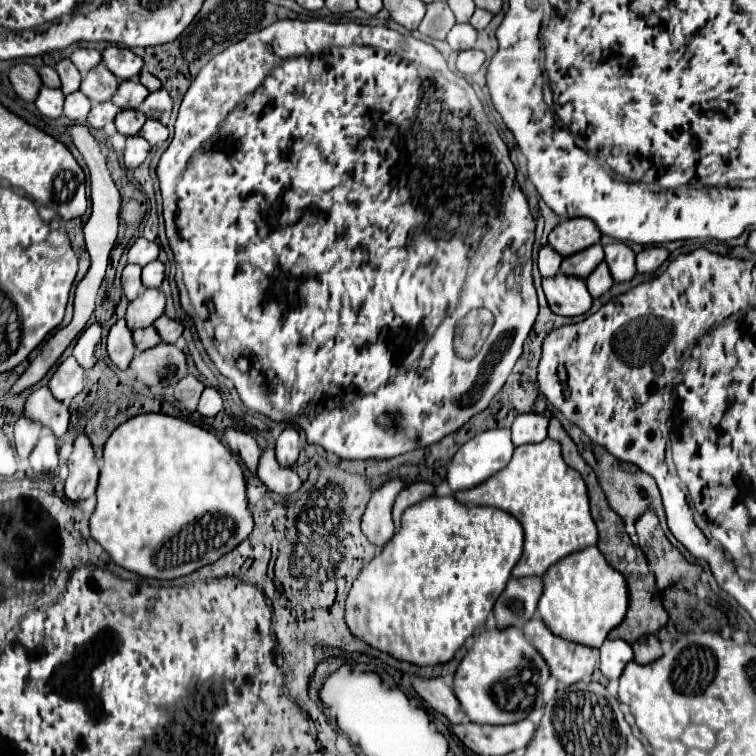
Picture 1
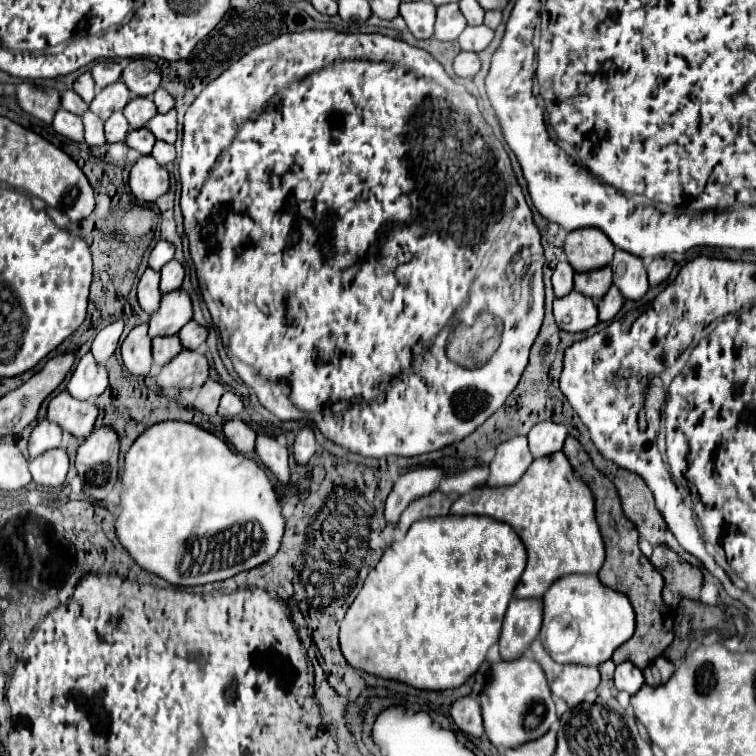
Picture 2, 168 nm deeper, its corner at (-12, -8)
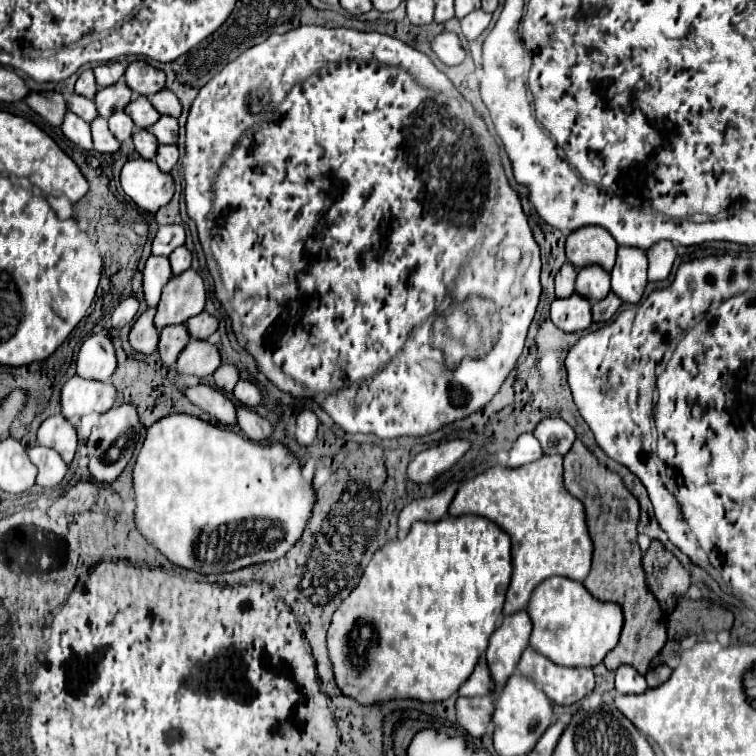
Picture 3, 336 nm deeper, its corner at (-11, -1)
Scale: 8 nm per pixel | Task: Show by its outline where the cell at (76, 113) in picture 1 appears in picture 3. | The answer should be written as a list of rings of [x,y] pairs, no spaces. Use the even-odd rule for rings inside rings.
[[[103,117],[91,121],[91,135],[93,135],[93,147],[99,153],[115,153],[119,149],[119,143],[107,129],[107,121]]]

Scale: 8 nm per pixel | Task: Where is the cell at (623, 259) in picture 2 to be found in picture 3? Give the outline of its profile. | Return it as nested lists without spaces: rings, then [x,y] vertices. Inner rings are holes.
[[[619,247],[611,271],[611,291],[627,303],[637,303],[647,285],[647,257],[643,249]]]

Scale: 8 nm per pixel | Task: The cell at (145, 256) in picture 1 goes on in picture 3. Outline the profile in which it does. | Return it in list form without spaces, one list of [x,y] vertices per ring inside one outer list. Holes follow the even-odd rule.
[[[163,225],[163,227],[159,227],[159,231],[153,239],[151,255],[169,257],[183,243],[185,243],[185,229],[181,225]]]

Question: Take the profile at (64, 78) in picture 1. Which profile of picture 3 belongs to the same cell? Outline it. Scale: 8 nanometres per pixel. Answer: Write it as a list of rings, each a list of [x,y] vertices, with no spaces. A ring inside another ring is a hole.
[[[87,69],[79,75],[77,83],[75,83],[75,93],[87,97],[87,99],[93,99],[95,93],[97,93],[97,83],[95,83],[95,77],[93,77],[93,71]]]

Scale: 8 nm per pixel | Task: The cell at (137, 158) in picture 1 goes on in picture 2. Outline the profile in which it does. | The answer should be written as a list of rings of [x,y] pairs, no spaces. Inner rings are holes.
[[[142,156],[130,170],[128,188],[138,204],[154,204],[170,188],[168,172],[152,156]]]

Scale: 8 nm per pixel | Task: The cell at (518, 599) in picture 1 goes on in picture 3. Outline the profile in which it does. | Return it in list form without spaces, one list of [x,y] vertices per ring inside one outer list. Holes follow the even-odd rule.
[[[519,611],[513,615],[505,615],[491,635],[487,663],[497,687],[515,673],[523,649],[529,645],[531,629],[531,617],[527,615],[527,611]]]

